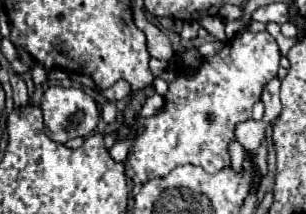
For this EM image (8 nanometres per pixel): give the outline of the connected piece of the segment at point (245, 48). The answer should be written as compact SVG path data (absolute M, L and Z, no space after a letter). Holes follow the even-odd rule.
M243 32L241 36L235 36L229 42L225 42L225 46L215 56L205 58L201 62L199 70L195 70L195 72L193 70L181 70L177 74L175 82L169 84L169 94L165 96L163 110L159 114L151 116L151 118L139 120L139 126L143 126L143 132L133 142L133 152L131 152L131 158L129 158L127 176L135 184L145 184L149 178L163 178L175 166L183 166L183 164L201 166L209 174L215 174L223 166L229 166L227 144L231 140L235 140L233 128L235 128L235 124L251 118L251 108L261 98L263 84L267 84L271 78L277 76L279 56L281 56L279 46L269 32L255 32L255 34ZM207 112L211 112L215 116L213 122L209 122L205 118Z

